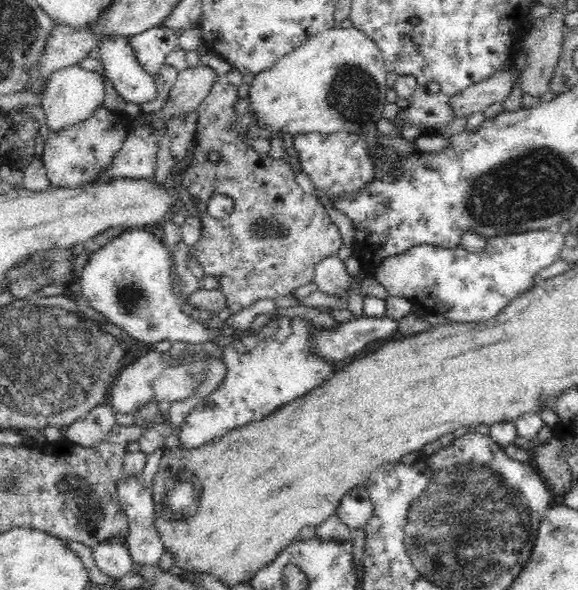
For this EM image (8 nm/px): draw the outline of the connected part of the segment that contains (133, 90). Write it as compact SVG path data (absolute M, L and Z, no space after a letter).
M113 35L99 43L95 55L103 60L105 78L111 80L113 91L130 104L153 101L157 97L155 78L149 75L137 61L130 44L131 37Z

